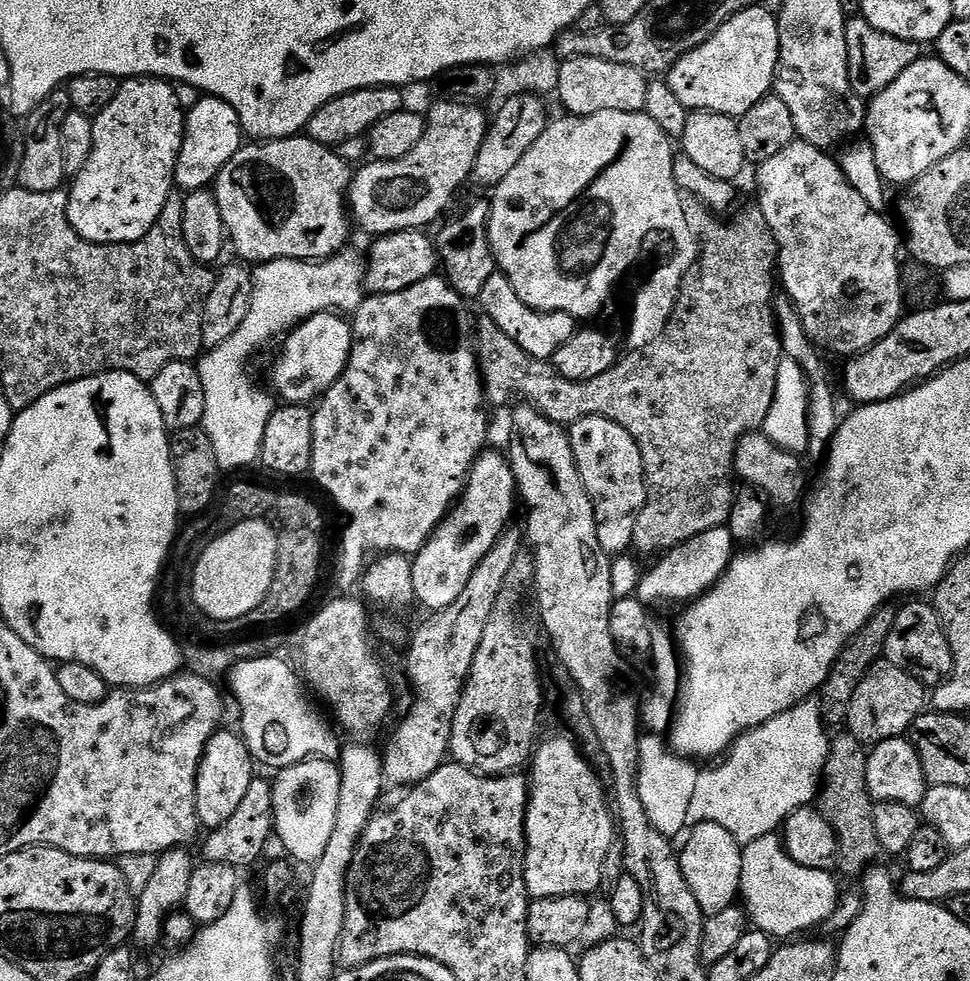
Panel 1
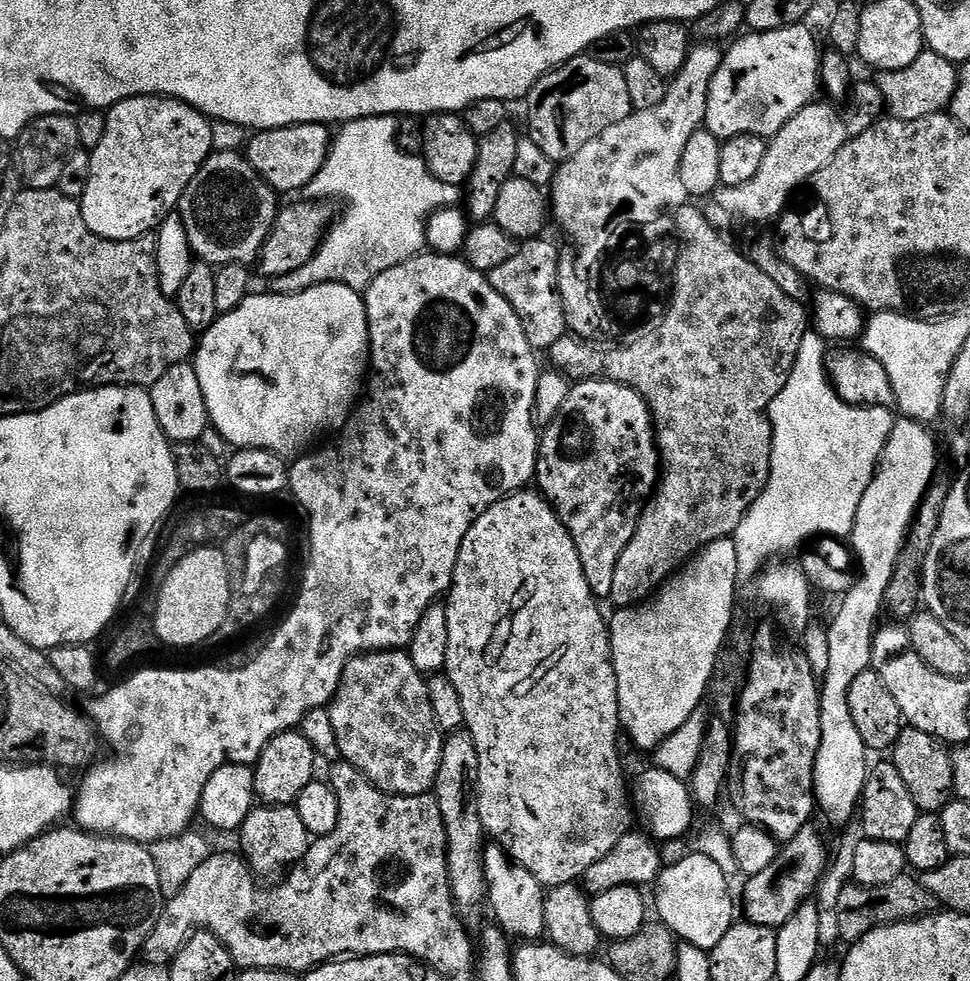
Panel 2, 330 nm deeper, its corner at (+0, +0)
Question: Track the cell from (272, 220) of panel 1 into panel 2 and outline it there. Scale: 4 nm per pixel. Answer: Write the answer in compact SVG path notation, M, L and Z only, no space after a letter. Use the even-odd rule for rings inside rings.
M216 150L186 186L178 214L186 226L193 253L203 263L251 265L276 221L276 200L278 193L265 180L254 178L247 155Z

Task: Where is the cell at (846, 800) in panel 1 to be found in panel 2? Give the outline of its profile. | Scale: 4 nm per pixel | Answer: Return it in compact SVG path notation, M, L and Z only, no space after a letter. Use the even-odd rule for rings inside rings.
M912 874L894 878L894 882L886 882L886 886L877 888L862 888L855 882L849 882L838 897L838 934L841 941L855 942L870 930L887 924L901 924L904 920L918 920L921 916L935 913L937 908L938 902Z

